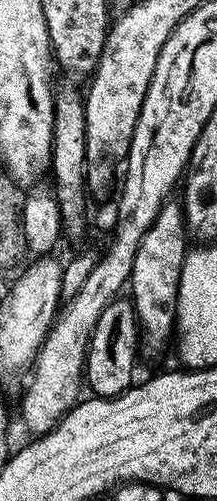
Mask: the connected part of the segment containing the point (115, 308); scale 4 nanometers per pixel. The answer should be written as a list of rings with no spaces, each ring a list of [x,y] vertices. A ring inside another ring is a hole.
[[[117,296],[98,316],[86,347],[86,386],[97,398],[117,398],[133,385],[132,369],[138,354],[136,309],[127,297]]]

